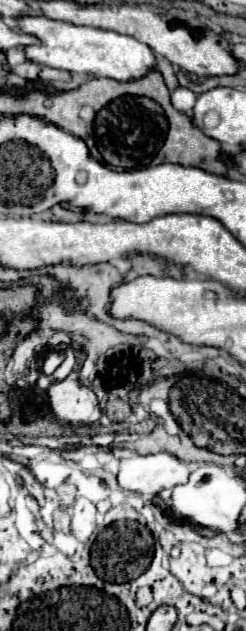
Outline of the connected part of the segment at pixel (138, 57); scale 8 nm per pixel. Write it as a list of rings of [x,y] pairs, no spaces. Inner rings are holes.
[[[22,17],[18,19],[18,25],[22,31],[40,39],[40,45],[30,45],[24,49],[26,57],[34,63],[44,63],[48,67],[66,69],[72,73],[86,73],[90,77],[112,77],[116,81],[136,81],[136,77],[144,77],[148,69],[158,67],[156,53],[146,43],[130,35],[90,25],[72,25],[48,17]]]

